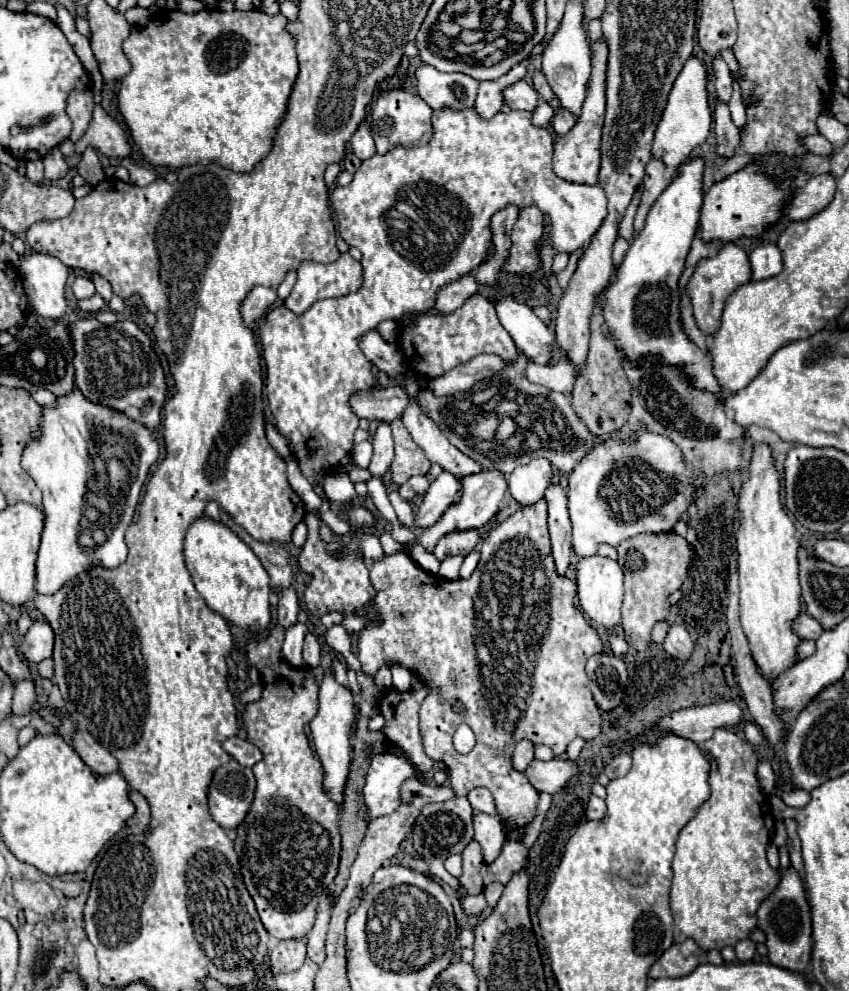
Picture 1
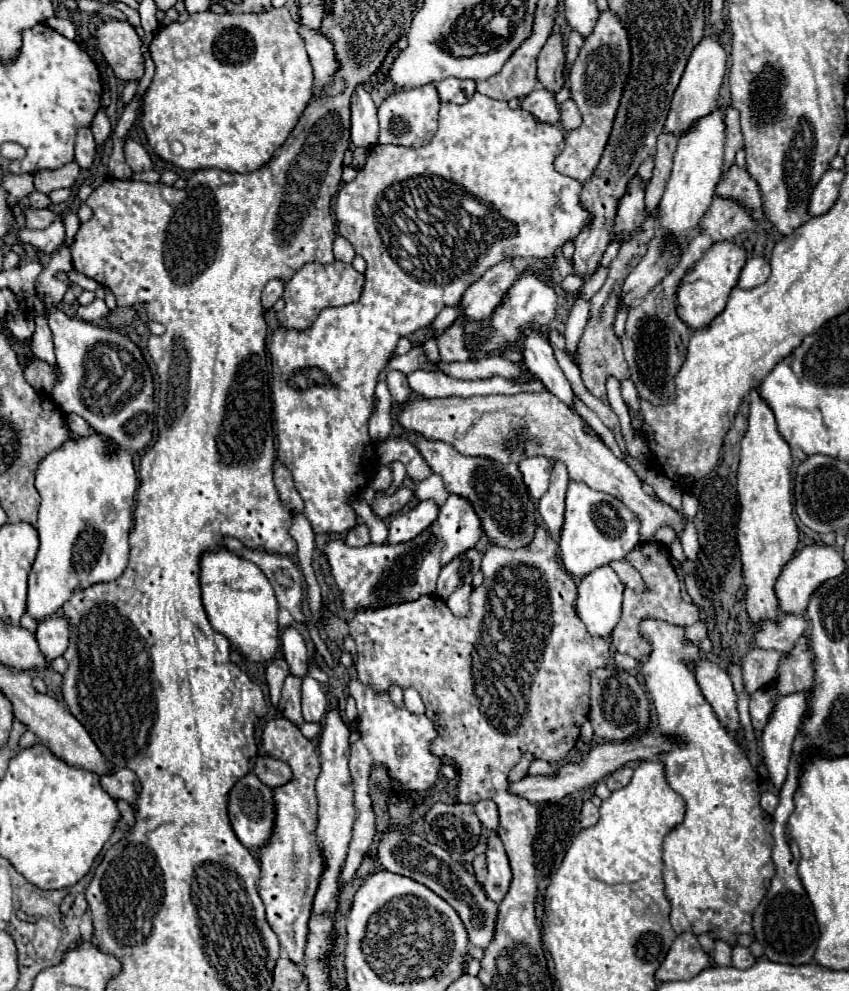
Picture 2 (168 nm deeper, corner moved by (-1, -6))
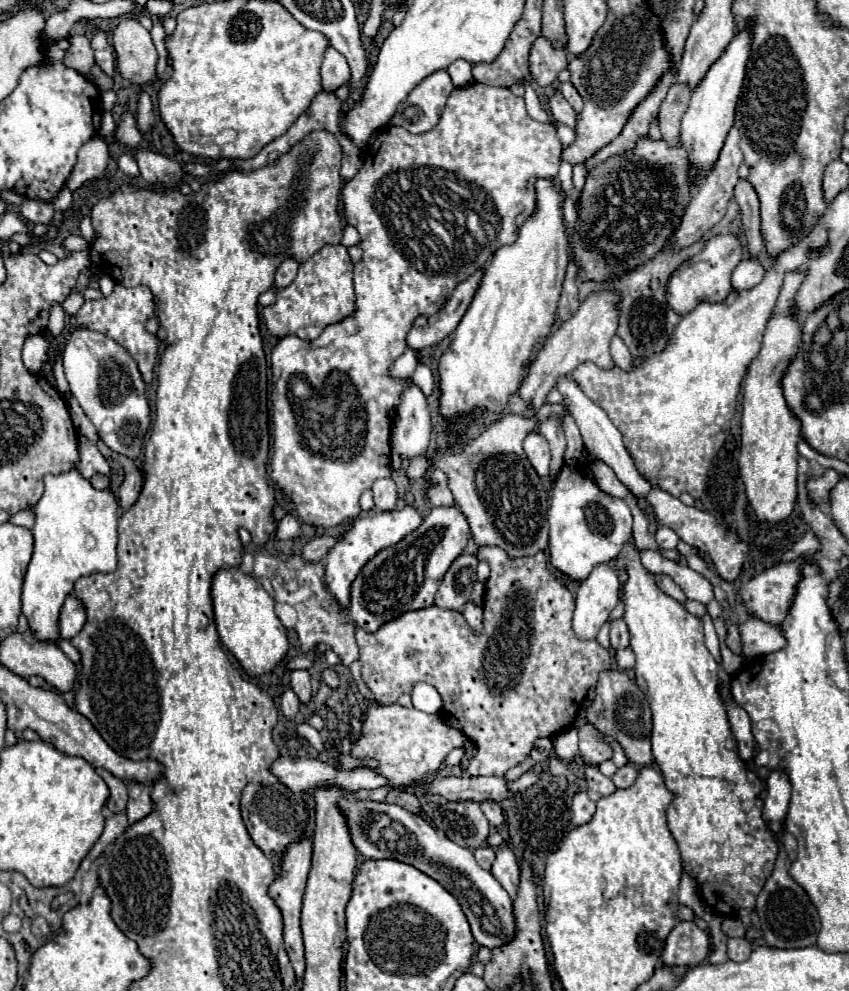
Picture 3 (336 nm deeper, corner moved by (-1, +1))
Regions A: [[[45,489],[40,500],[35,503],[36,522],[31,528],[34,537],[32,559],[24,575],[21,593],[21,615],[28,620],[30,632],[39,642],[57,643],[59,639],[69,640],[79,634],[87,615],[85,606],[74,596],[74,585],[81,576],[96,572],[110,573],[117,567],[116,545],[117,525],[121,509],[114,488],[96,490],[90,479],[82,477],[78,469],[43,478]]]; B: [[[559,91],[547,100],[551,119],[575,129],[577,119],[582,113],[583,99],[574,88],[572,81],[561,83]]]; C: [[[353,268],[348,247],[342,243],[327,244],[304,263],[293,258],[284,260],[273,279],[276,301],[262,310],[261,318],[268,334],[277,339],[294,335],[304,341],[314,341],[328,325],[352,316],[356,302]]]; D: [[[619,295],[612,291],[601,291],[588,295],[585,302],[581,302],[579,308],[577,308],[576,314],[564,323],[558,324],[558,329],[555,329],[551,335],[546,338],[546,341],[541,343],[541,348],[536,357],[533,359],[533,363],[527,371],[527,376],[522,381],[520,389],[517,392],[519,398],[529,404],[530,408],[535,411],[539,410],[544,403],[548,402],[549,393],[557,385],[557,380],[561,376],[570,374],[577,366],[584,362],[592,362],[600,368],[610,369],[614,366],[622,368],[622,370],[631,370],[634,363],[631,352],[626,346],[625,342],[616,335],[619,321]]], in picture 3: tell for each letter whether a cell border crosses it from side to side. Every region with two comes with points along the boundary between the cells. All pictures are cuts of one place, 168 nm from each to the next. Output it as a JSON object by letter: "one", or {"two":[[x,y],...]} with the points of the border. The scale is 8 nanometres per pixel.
{"A":{"two":[[72,593],[65,598],[59,611],[58,628],[61,638]]},"B":{"two":[[559,91],[569,103],[578,114]]},"C":{"two":[[301,263],[293,279],[284,287],[276,290]]},"D":{"two":[[615,335],[609,343],[609,353],[615,365]]}}

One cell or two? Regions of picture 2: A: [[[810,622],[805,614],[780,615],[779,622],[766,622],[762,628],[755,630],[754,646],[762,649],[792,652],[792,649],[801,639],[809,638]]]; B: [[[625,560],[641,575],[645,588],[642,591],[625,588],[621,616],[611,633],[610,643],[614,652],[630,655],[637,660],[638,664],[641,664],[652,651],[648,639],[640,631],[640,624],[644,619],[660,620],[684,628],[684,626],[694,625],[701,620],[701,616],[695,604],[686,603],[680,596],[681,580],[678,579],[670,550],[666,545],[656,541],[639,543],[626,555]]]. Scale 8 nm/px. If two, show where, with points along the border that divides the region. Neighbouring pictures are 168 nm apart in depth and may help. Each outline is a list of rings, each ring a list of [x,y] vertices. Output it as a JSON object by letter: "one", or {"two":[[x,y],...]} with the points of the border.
{"A":"one","B":"one"}

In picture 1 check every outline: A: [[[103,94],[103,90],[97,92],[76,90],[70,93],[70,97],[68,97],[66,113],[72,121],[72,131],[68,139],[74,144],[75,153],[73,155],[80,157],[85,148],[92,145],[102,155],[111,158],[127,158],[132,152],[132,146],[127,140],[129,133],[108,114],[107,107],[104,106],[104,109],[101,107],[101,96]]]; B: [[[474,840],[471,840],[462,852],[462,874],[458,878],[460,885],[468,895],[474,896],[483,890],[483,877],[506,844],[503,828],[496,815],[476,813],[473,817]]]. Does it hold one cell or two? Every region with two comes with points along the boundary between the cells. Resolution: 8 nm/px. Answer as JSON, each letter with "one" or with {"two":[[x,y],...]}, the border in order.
{"A":{"two":[[94,92],[90,121],[86,130],[74,144]]},"B":{"two":[[473,840],[481,847],[483,859],[488,864]]}}

